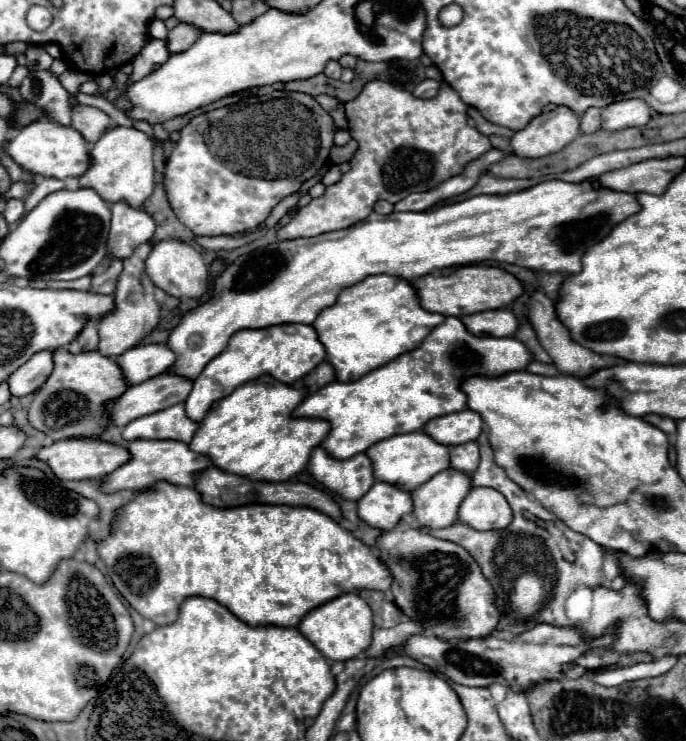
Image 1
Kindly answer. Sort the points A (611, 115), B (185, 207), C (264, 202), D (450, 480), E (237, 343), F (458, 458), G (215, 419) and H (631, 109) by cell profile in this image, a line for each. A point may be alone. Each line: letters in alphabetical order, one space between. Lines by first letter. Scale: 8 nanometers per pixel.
A H
B C
D
E
F
G

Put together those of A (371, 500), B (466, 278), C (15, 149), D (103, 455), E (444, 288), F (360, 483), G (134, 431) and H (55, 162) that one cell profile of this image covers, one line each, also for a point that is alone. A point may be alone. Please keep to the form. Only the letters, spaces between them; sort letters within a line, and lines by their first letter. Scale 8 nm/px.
A
B E
C H
D
F
G

